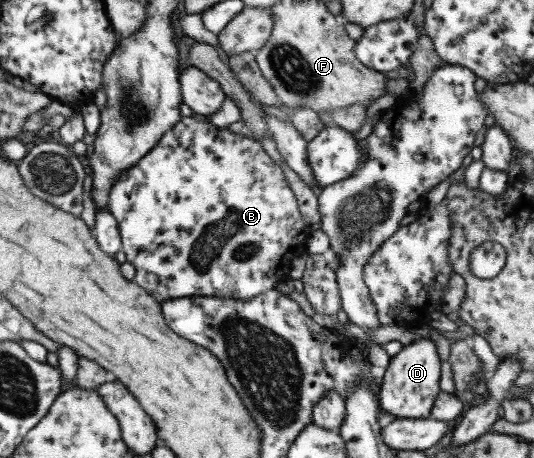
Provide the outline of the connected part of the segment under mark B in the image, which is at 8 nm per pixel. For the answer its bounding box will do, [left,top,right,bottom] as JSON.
[107,117,312,302]

